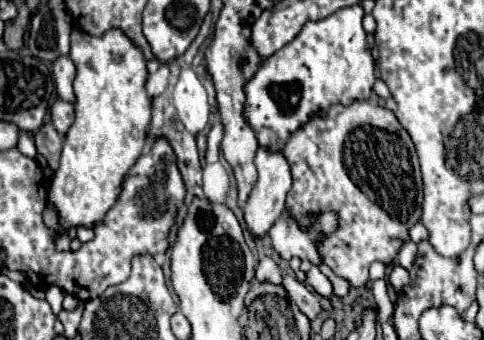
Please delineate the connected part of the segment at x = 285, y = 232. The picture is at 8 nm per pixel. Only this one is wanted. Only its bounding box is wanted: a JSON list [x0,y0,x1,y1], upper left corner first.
[270,211,336,265]

